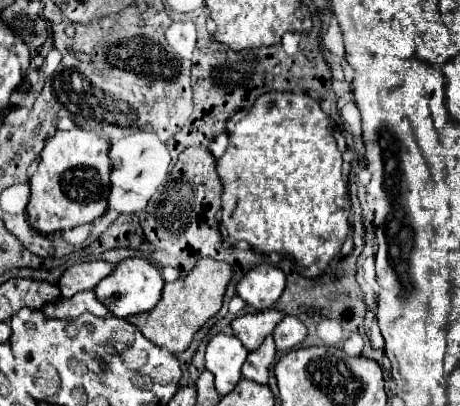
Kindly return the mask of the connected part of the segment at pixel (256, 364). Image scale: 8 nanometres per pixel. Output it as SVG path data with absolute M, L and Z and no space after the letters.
M268 335L264 339L264 343L256 351L252 351L248 355L248 359L246 359L244 367L242 367L242 377L266 385L268 383L268 371L270 371L270 367L274 363L274 357L276 357L274 339L272 339L272 335Z

